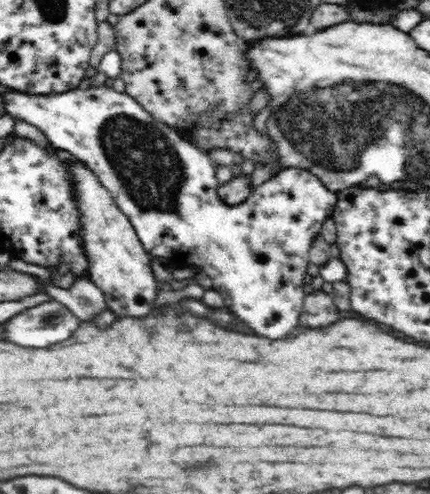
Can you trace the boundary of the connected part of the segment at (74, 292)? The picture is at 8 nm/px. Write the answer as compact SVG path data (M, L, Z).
M38 277L34 278L38 280L38 284L42 284L48 296L64 304L81 321L88 322L98 313L108 309L103 291L92 280L81 279L73 283L70 288L64 289L57 283L48 283L48 279L43 282Z

